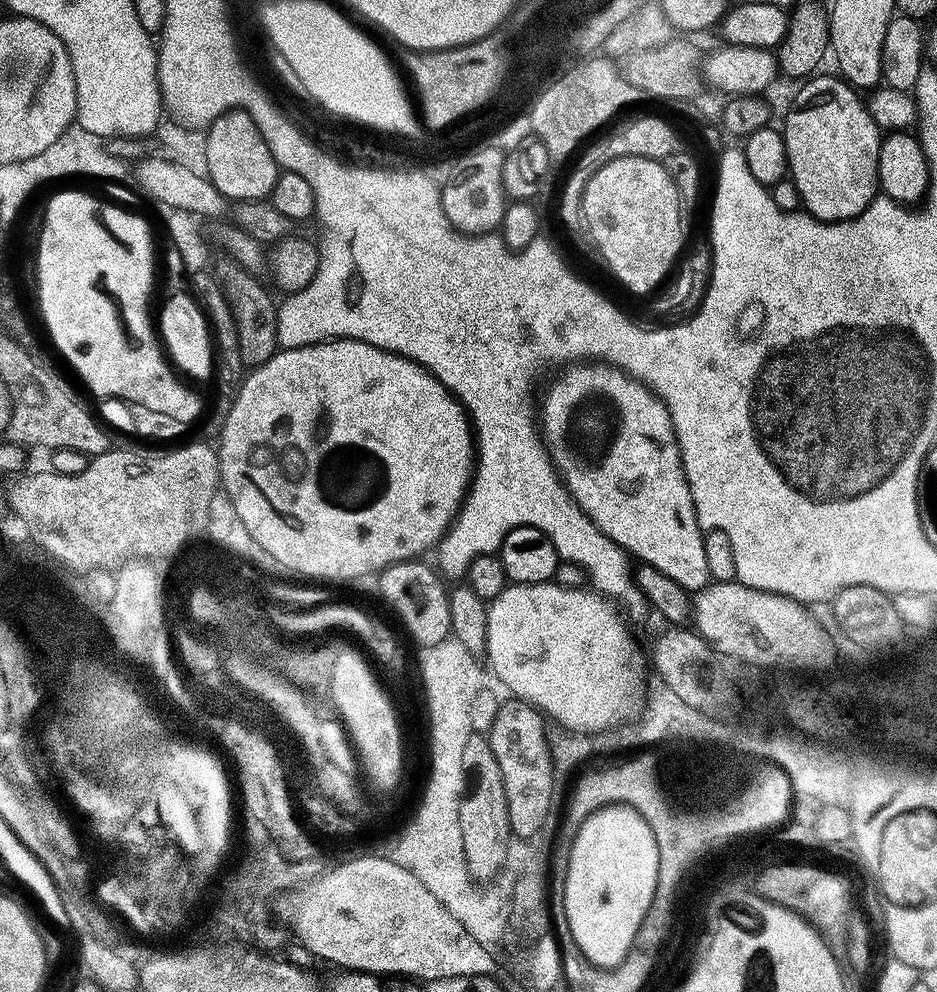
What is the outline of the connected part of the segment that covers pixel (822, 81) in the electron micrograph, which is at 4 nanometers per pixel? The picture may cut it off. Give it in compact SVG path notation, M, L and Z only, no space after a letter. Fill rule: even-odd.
M813 75L799 85L800 93L797 94L784 124L782 123L788 171L790 178L798 186L798 194L802 194L803 211L809 216L829 222L852 220L862 214L862 210L866 210L868 203L878 195L878 154L882 133L874 118L870 118L868 105L857 89L839 75L820 75Z

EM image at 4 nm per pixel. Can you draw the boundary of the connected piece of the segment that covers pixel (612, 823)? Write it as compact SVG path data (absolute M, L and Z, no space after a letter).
M606 804L584 820L568 850L562 920L587 963L616 968L628 959L638 928L648 919L657 882L658 842L642 814L625 804Z

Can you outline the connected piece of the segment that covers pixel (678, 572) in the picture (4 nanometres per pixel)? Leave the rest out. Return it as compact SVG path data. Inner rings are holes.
M573 362L563 369L564 372L548 389L544 392L544 401L538 404L538 431L544 441L545 448L548 449L548 456L552 460L553 466L559 472L564 487L568 493L575 498L576 505L584 511L594 521L598 527L609 536L609 538L624 549L633 557L637 556L637 561L649 564L657 568L662 574L674 578L678 586L682 586L690 594L695 594L707 587L712 580L710 566L706 562L706 546L704 545L705 529L700 527L694 502L690 494L690 486L686 482L684 473L684 463L680 457L680 447L674 434L674 426L666 406L651 392L641 380L635 380L633 376L616 368L613 364L603 362Z

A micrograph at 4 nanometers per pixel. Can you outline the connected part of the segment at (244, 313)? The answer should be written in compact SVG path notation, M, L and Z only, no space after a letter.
M224 256L214 266L214 275L222 289L231 310L231 318L237 332L239 354L245 369L251 370L264 364L278 350L277 342L277 303L264 288L261 279L249 273L232 258Z

